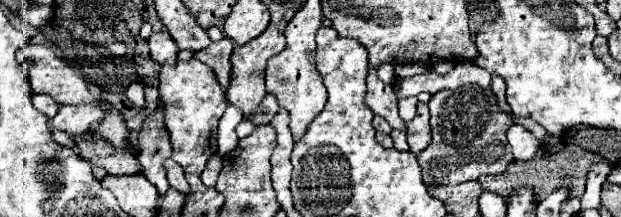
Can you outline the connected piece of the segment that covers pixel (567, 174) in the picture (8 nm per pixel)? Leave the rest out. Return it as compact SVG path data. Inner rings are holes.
M542 145L538 151L536 151L536 157L530 159L530 161L512 161L508 165L508 169L504 173L498 173L498 175L484 175L482 177L482 187L486 191L494 191L498 193L500 197L508 197L508 193L512 193L512 189L520 187L520 185L532 185L536 187L536 195L538 195L538 201L542 201L548 193L552 193L556 187L572 187L572 197L582 197L584 195L584 183L586 183L586 173L590 169L592 163L600 161L602 157L600 155L592 155L588 151L584 151L582 147L578 145L556 145L556 147L550 147L550 145Z

